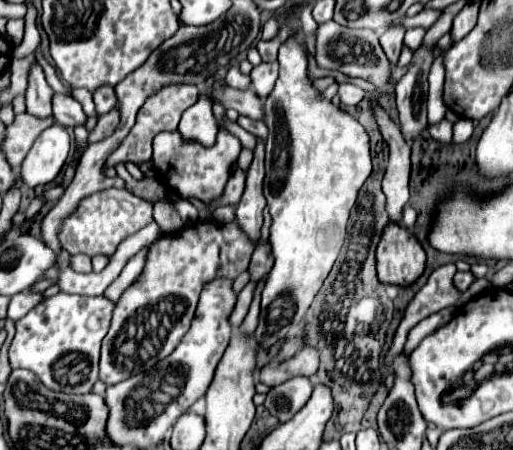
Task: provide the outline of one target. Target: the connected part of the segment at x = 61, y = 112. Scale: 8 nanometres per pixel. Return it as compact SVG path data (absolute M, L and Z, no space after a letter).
M56 94L52 98L52 110L54 110L56 122L58 124L64 124L68 128L84 126L86 120L88 120L88 116L82 112L80 102L76 102L74 98L70 98L66 94Z

